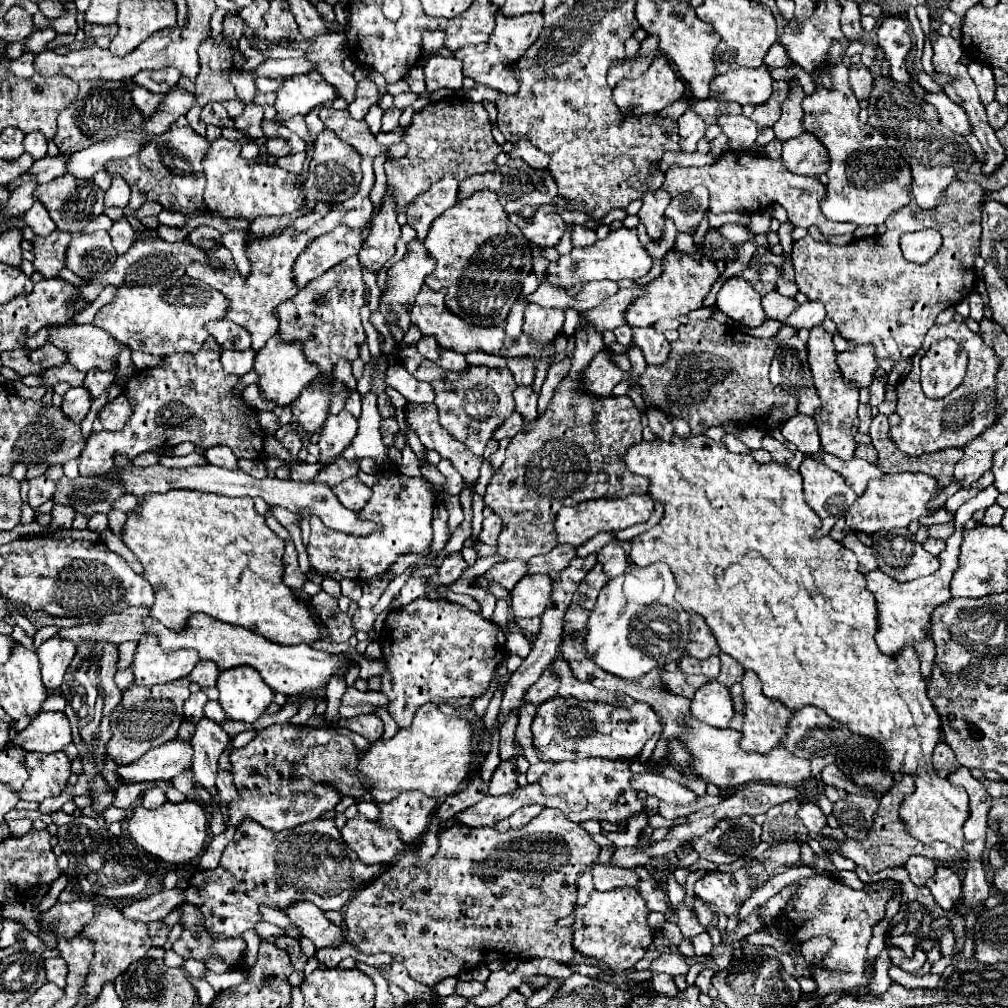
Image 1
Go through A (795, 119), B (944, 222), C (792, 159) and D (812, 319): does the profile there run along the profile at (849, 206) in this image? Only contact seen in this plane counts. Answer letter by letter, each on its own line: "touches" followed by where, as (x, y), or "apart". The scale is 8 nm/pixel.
A: touches (802, 114)
B: touches (897, 210)
C: touches (823, 146)
D: apart

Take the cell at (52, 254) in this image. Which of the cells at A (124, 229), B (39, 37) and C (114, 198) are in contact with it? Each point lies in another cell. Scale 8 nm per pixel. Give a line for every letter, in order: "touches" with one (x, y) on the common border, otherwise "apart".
A: apart
B: apart
C: apart

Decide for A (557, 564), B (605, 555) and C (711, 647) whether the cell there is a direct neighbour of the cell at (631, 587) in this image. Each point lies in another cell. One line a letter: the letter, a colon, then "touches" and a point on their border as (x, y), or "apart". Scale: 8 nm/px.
A: apart
B: touches (620, 574)
C: touches (687, 634)

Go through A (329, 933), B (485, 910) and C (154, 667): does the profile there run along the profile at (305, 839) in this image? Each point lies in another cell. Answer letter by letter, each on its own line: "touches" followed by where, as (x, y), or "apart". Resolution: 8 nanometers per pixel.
A: touches (305, 901)
B: touches (369, 881)
C: apart

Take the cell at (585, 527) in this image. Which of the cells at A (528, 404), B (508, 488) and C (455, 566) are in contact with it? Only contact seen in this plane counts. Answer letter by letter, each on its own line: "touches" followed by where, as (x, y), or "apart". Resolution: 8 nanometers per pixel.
A: apart
B: touches (587, 501)
C: apart

